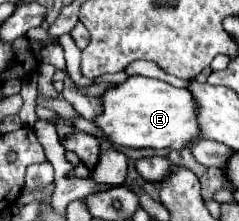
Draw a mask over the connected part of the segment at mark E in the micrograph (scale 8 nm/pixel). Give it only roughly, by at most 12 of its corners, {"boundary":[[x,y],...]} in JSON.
{"boundary":[[132,75],[92,123],[128,149],[200,137],[188,89]]}

